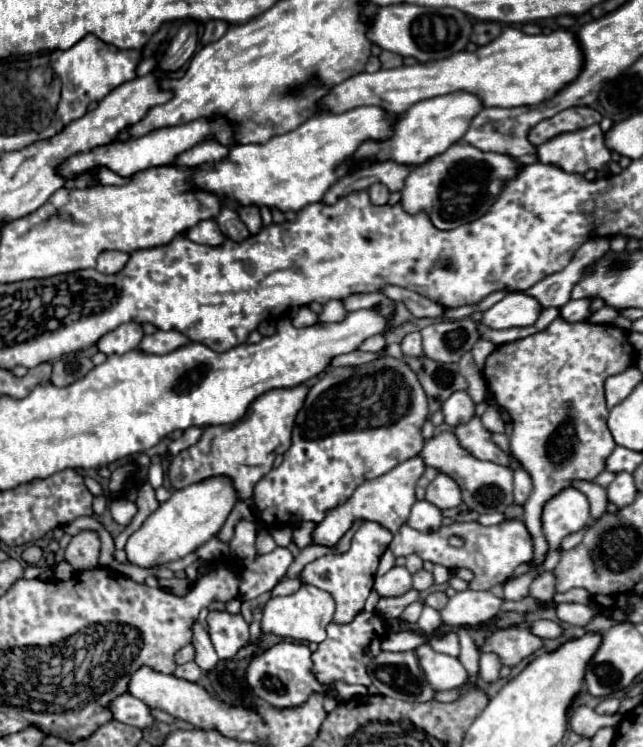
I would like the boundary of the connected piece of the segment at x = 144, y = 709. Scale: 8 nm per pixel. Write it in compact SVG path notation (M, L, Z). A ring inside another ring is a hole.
M119 695L119 699L111 701L111 715L115 721L133 725L133 727L151 727L153 725L153 717L149 713L149 707L135 699L133 695Z

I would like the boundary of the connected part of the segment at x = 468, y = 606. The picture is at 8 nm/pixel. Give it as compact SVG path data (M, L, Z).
M459 591L449 599L447 607L441 611L443 623L449 627L461 625L481 625L497 615L501 599L491 591Z

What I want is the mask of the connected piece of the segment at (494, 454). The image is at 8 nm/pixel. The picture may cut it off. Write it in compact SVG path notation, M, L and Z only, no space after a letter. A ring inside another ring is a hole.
M473 417L465 425L457 425L455 437L459 439L461 447L465 447L477 459L493 461L499 465L509 465L509 457L491 441L491 433L481 425L479 417Z

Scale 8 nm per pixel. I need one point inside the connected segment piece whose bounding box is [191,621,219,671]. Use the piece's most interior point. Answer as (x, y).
(205, 656)

